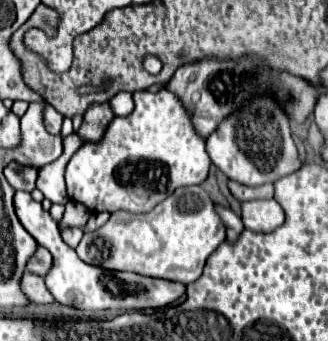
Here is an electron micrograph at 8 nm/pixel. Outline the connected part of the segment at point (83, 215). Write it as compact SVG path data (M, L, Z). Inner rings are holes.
M69 200L65 205L65 212L60 220L59 227L64 230L64 228L70 228L70 226L78 226L78 228L84 228L86 222L90 218L90 210L80 206L80 203Z

